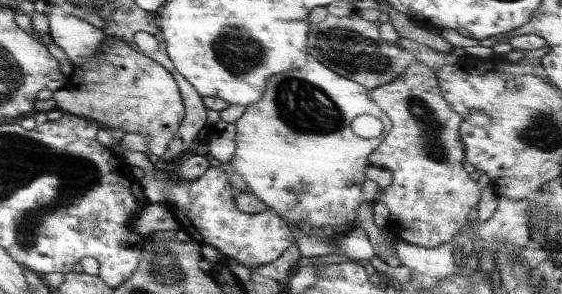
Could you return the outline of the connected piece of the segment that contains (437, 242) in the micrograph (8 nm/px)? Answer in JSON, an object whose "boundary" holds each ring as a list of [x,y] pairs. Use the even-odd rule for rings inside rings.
{"boundary":[[[418,58],[402,73],[402,77],[370,91],[370,98],[391,120],[389,133],[368,158],[370,166],[392,172],[392,182],[380,191],[380,201],[390,211],[389,224],[399,239],[416,246],[431,249],[450,242],[460,230],[468,226],[468,214],[472,208],[476,208],[481,199],[478,183],[470,179],[469,173],[463,166],[465,146],[462,145],[459,126],[464,119],[454,112],[442,97],[435,70]]]}

